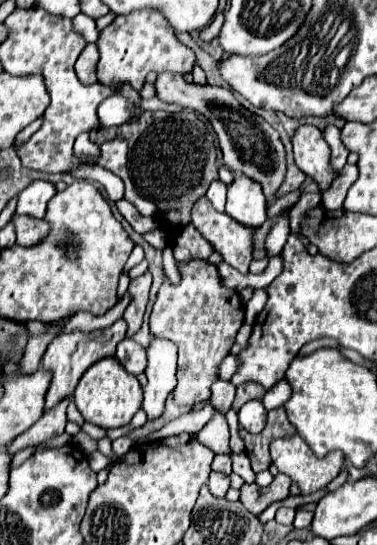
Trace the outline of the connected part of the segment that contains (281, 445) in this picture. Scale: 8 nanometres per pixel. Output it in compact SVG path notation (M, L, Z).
M299 435L291 439L275 439L271 443L271 459L279 473L289 475L291 481L299 485L301 495L327 487L343 469L341 451L331 451L331 455L319 459Z

